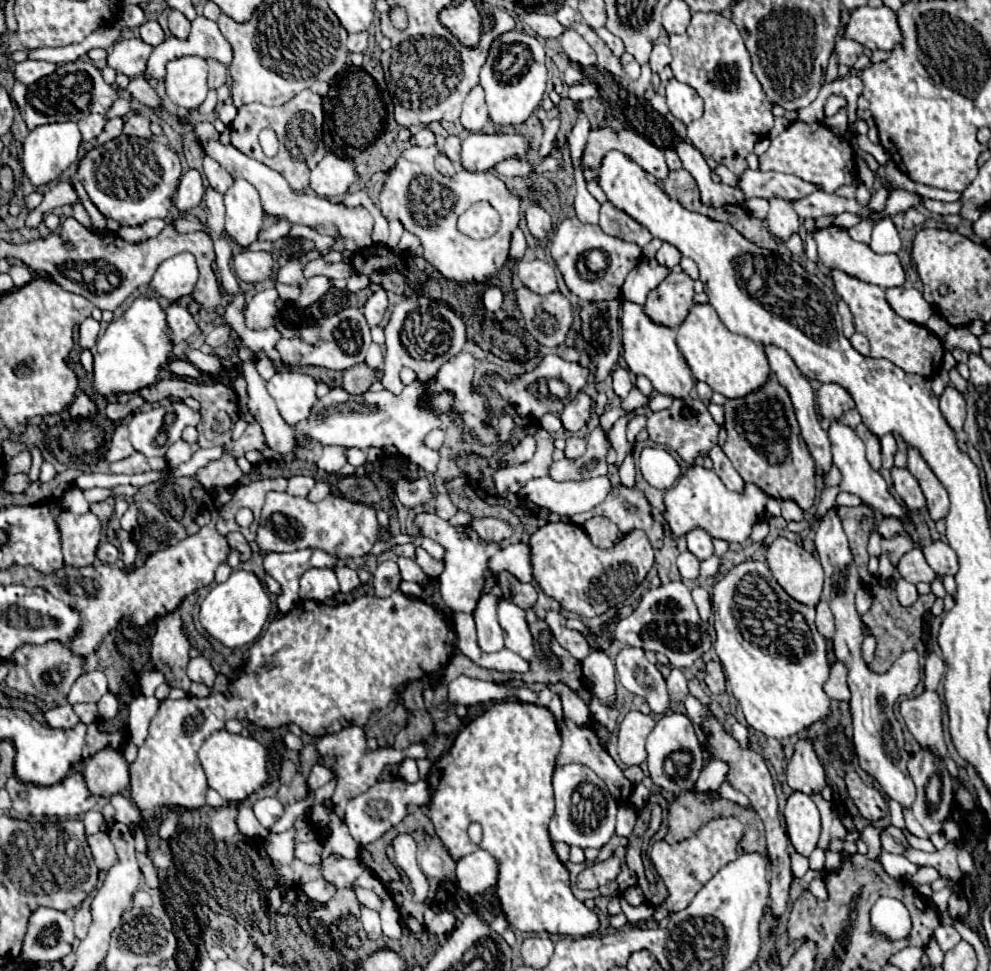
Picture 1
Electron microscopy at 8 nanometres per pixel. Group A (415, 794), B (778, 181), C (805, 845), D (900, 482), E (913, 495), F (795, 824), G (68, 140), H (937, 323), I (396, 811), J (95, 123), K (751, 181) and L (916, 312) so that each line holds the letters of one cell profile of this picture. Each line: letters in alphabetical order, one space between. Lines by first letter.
A I
B K
C F
D E
G
H
J
L

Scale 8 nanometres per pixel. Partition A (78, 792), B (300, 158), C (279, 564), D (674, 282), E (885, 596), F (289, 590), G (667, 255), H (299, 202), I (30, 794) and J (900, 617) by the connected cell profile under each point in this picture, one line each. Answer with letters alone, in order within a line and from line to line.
A I
B
C F
D
E J
G
H

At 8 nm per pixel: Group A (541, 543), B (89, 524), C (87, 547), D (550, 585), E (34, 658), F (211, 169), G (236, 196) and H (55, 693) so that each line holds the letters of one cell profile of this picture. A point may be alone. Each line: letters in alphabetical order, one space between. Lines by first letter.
A D
B C
E H
F
G

